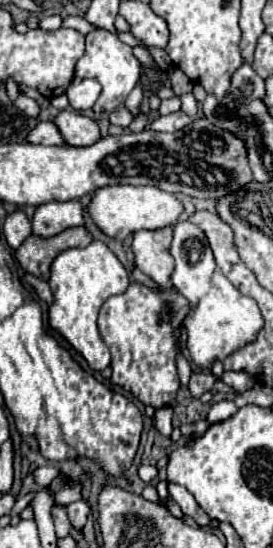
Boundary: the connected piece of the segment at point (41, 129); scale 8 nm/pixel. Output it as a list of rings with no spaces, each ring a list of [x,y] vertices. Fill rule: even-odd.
[[[40,122],[28,134],[28,142],[32,142],[32,144],[44,144],[44,146],[66,146],[66,142],[62,140],[62,134],[58,132],[56,124],[52,124],[52,122]]]

